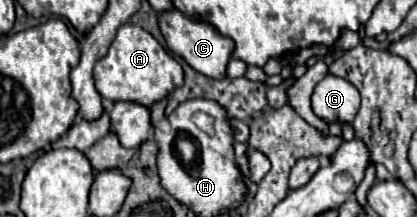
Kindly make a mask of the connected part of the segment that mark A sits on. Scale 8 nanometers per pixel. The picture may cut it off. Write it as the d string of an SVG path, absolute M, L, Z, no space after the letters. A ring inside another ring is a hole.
M122 25L106 53L94 65L94 85L96 91L110 101L132 101L144 107L150 107L156 101L162 101L178 85L182 85L184 73L180 63L164 51L164 47L138 25Z

